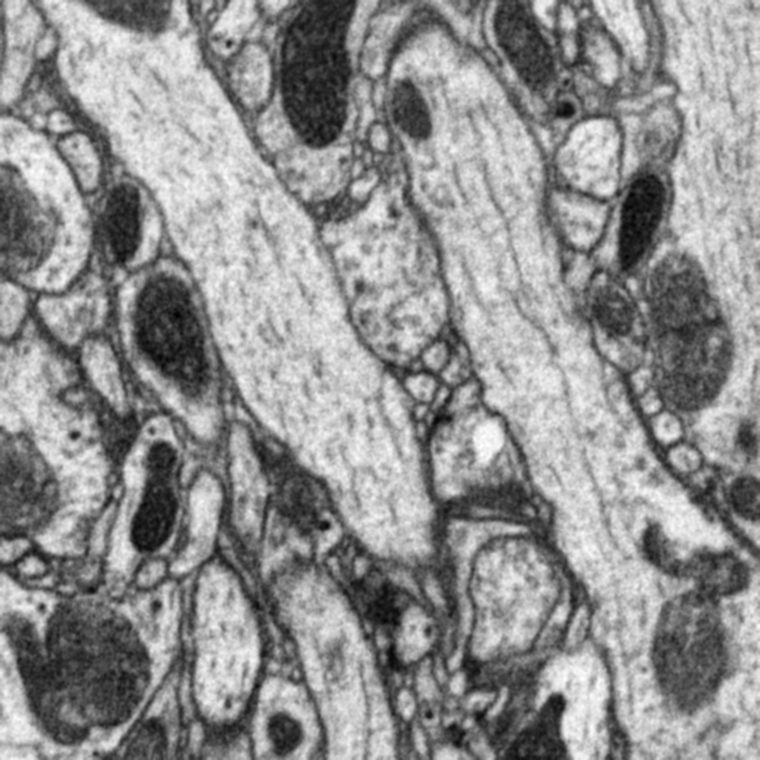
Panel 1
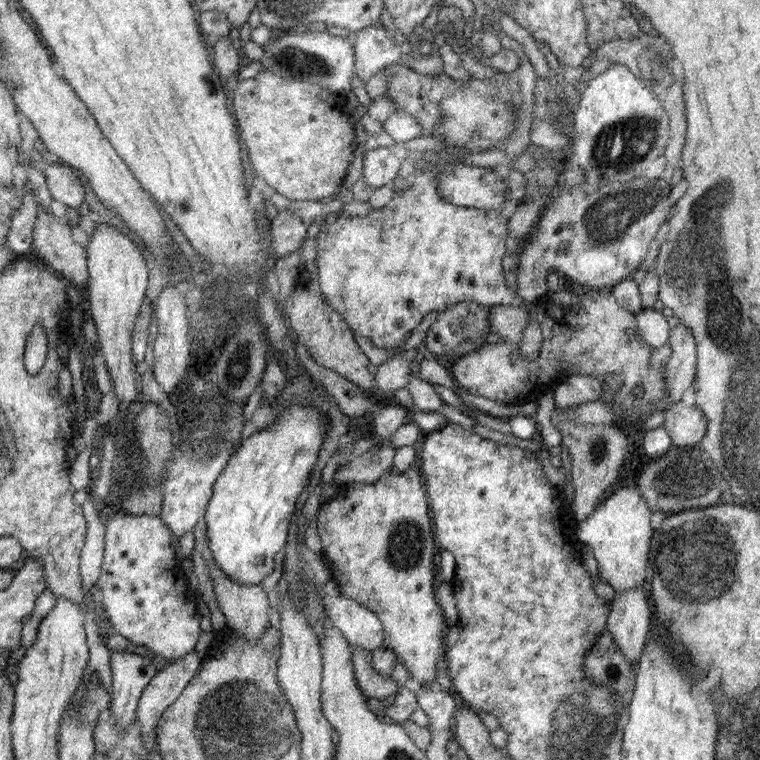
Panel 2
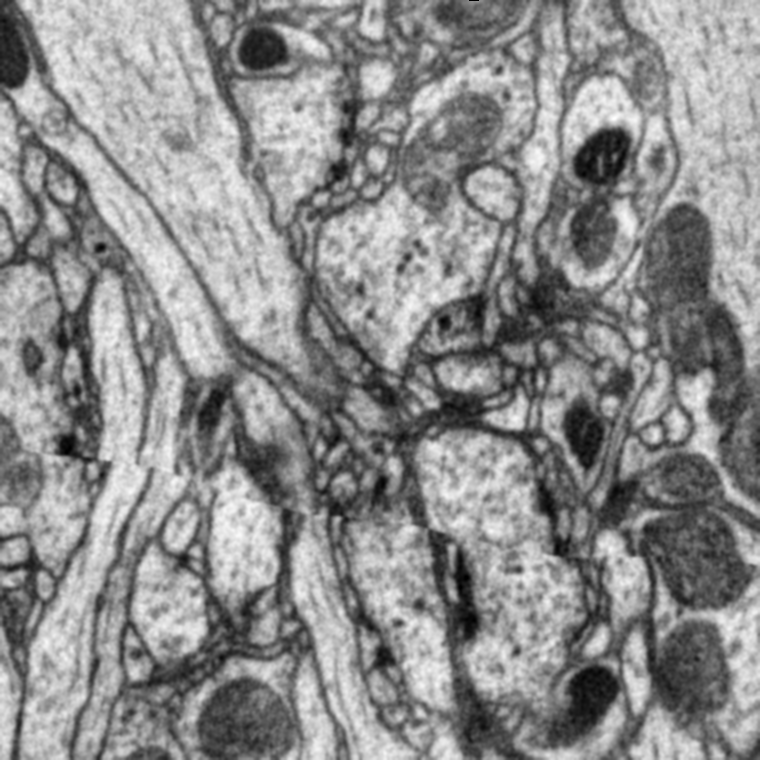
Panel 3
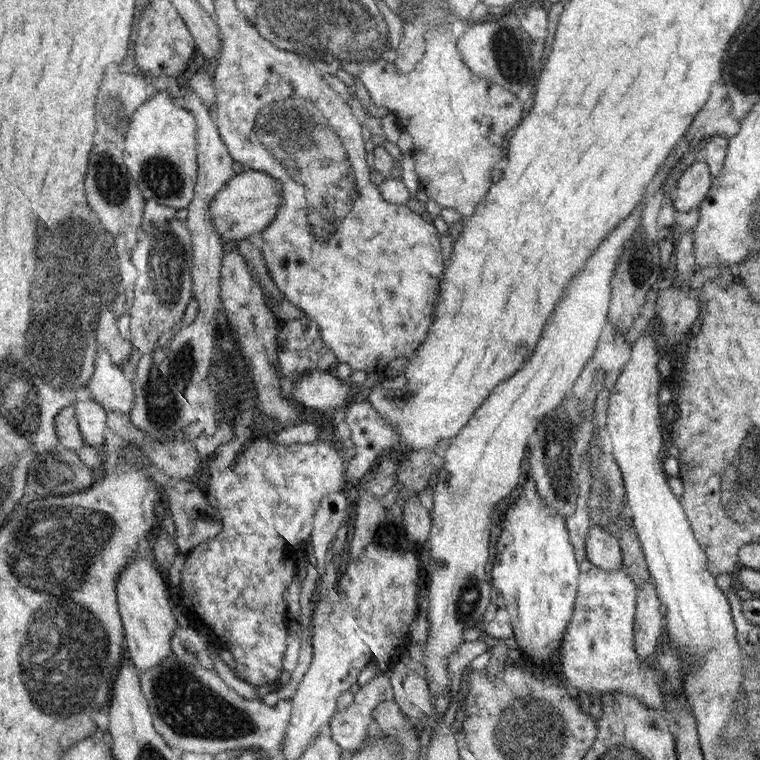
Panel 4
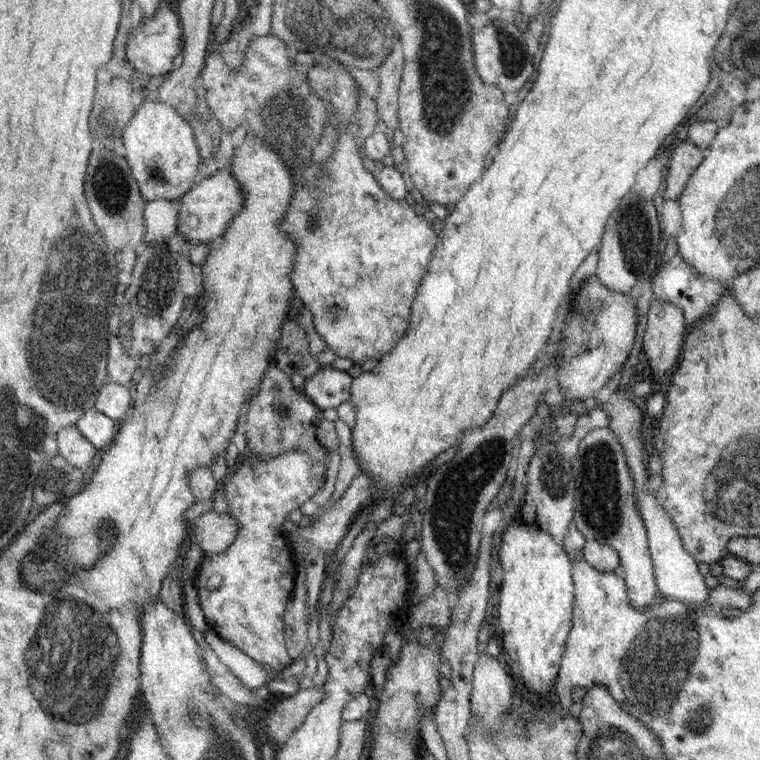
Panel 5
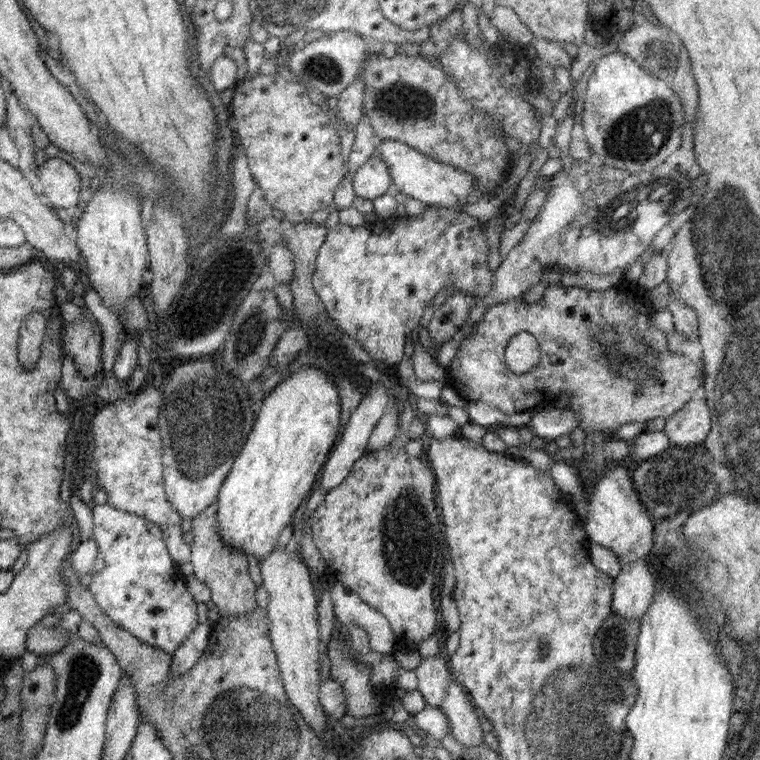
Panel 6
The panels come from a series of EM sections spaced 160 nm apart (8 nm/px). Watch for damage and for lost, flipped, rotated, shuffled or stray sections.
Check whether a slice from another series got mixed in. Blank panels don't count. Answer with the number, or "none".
none

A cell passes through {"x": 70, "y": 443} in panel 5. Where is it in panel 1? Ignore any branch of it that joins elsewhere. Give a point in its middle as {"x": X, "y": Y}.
{"x": 684, "y": 459}

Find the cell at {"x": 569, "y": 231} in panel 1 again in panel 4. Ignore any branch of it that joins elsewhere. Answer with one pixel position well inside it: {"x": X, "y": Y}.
{"x": 250, "y": 201}

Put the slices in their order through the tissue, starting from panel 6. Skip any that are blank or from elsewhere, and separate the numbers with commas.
6, 2, 3, 4, 5, 1

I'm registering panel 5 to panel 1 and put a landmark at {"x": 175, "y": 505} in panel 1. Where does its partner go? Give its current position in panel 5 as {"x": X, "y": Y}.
{"x": 584, "y": 505}

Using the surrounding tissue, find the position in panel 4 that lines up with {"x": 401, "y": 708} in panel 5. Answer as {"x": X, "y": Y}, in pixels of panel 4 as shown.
{"x": 394, "y": 700}

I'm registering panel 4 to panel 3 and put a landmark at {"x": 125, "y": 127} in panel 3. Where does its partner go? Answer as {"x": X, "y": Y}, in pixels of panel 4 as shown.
{"x": 634, "y": 136}

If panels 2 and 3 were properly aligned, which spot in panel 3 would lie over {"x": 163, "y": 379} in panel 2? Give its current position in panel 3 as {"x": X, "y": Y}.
{"x": 156, "y": 378}

